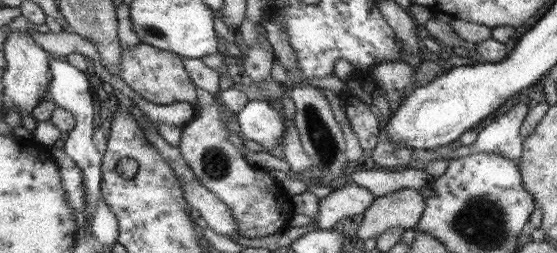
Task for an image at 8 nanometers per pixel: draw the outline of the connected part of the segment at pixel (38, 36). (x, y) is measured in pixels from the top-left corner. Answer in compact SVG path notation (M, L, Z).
M29 30L26 33L29 33L33 43L37 43L43 51L49 54L50 58L60 59L69 55L69 53L80 53L88 61L98 62L99 60L99 54L97 54L95 46L89 40L75 34L75 32L39 33Z

